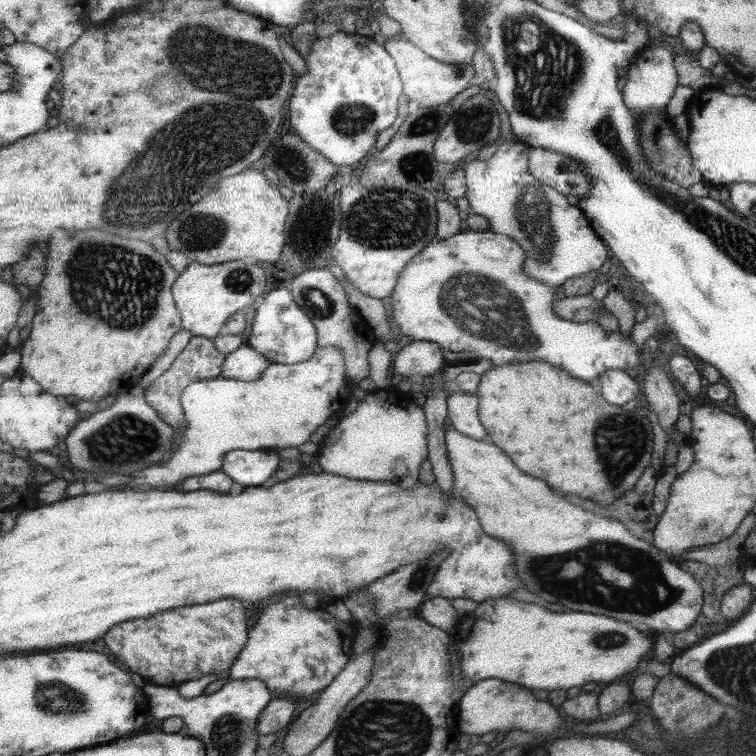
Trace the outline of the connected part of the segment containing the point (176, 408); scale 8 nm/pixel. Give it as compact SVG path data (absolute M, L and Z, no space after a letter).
M204 336L191 337L169 368L149 388L143 390L147 403L167 424L173 425L173 428L184 428L186 420L184 410L180 405L180 394L184 391L183 388L196 381L220 377L225 357L226 354L215 347L215 340Z

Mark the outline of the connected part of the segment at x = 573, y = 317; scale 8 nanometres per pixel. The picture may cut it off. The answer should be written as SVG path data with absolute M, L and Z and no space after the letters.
M588 295L565 297L553 301L552 310L563 320L571 320L575 324L582 322L597 322L602 304Z

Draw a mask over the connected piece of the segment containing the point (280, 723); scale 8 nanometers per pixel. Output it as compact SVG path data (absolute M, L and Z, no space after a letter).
M274 695L268 706L260 712L257 720L257 736L273 734L291 723L291 714L295 708L295 699Z

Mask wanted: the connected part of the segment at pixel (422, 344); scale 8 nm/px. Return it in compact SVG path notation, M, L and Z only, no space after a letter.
M425 341L402 342L401 349L395 353L391 364L393 372L404 379L412 374L426 378L446 365L440 348L433 342Z

